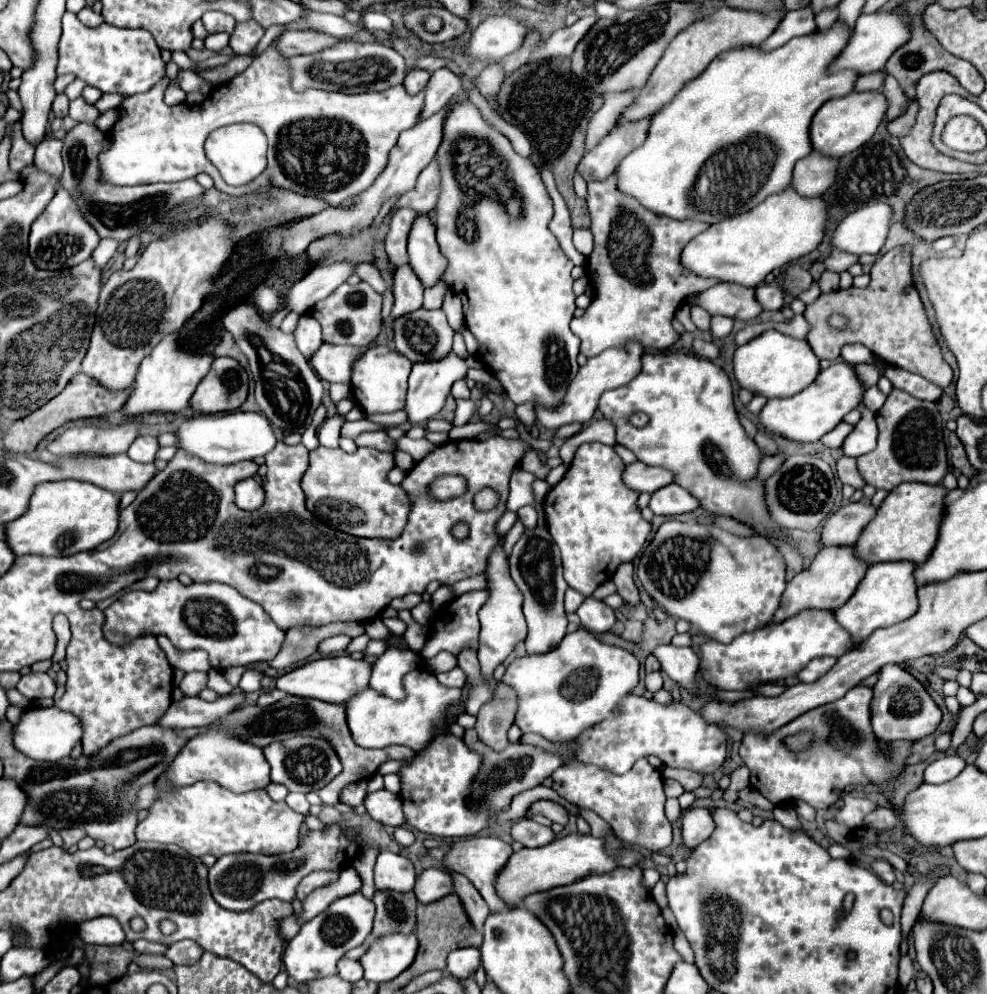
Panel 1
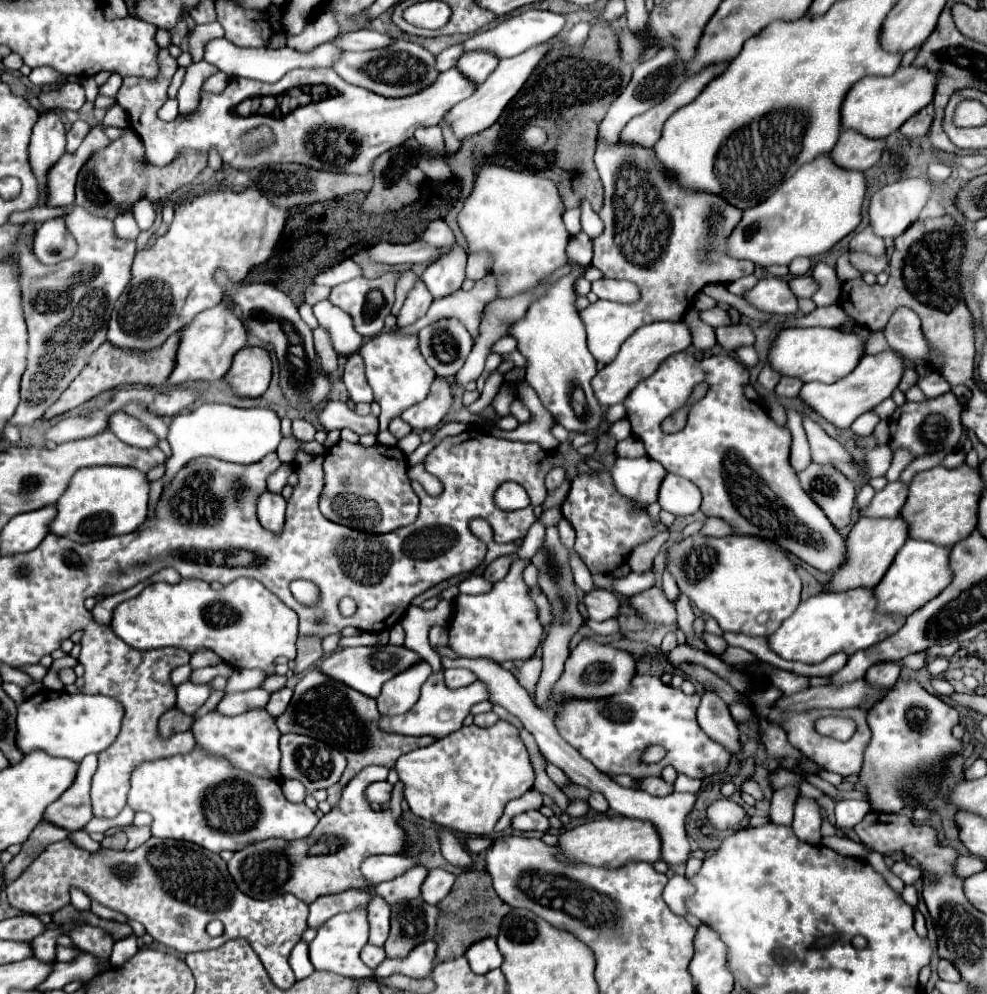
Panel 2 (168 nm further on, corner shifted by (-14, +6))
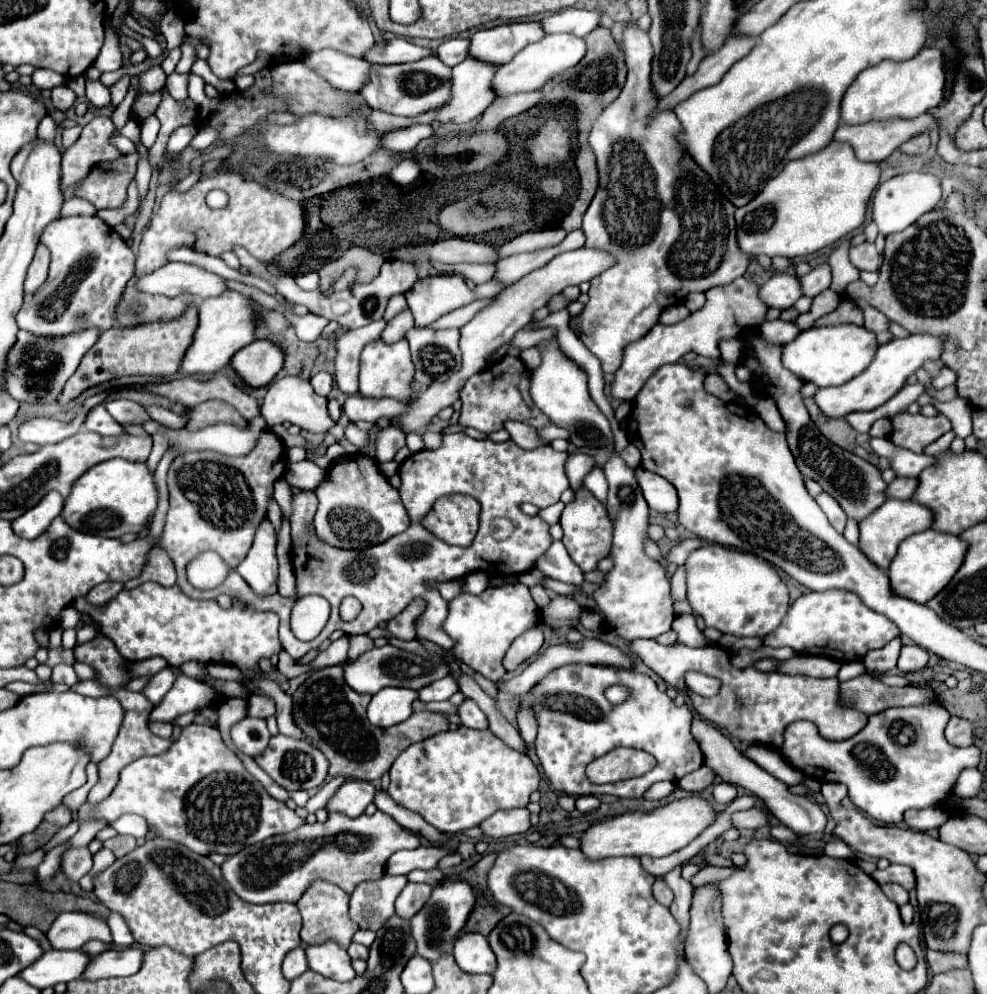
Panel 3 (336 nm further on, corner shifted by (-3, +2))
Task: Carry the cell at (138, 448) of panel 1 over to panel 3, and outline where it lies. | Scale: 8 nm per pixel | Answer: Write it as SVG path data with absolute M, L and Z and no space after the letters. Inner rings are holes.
M97 405L89 415L87 415L87 431L107 435L107 437L119 437L125 435L125 429L107 413L103 405Z

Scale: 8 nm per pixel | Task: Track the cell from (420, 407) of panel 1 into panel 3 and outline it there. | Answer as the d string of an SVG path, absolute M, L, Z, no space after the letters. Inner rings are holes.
M391 425L385 431L379 431L377 439L375 439L377 461L381 461L381 463L383 461L393 461L397 449L401 449L403 445L405 445L405 433L397 425Z

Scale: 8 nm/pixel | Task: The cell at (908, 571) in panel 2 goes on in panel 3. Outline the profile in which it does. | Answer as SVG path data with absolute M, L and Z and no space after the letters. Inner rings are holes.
M927 529L923 533L915 533L899 543L897 555L891 561L889 567L889 585L895 595L911 599L915 603L927 603L933 599L957 573L959 563L963 563L963 553L967 549L967 543L961 541L957 535L939 533L933 529Z

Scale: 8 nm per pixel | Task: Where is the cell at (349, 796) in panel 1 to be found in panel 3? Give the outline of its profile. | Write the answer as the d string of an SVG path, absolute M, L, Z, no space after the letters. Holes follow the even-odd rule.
M375 811L371 817L359 815L355 819L343 813L329 813L325 823L301 825L295 829L295 833L271 837L227 857L221 865L221 873L229 887L243 901L297 903L305 889L317 879L339 885L351 895L361 881L379 879L383 875L385 861L395 851L417 849L419 845L419 835L403 829L391 815L383 811Z

